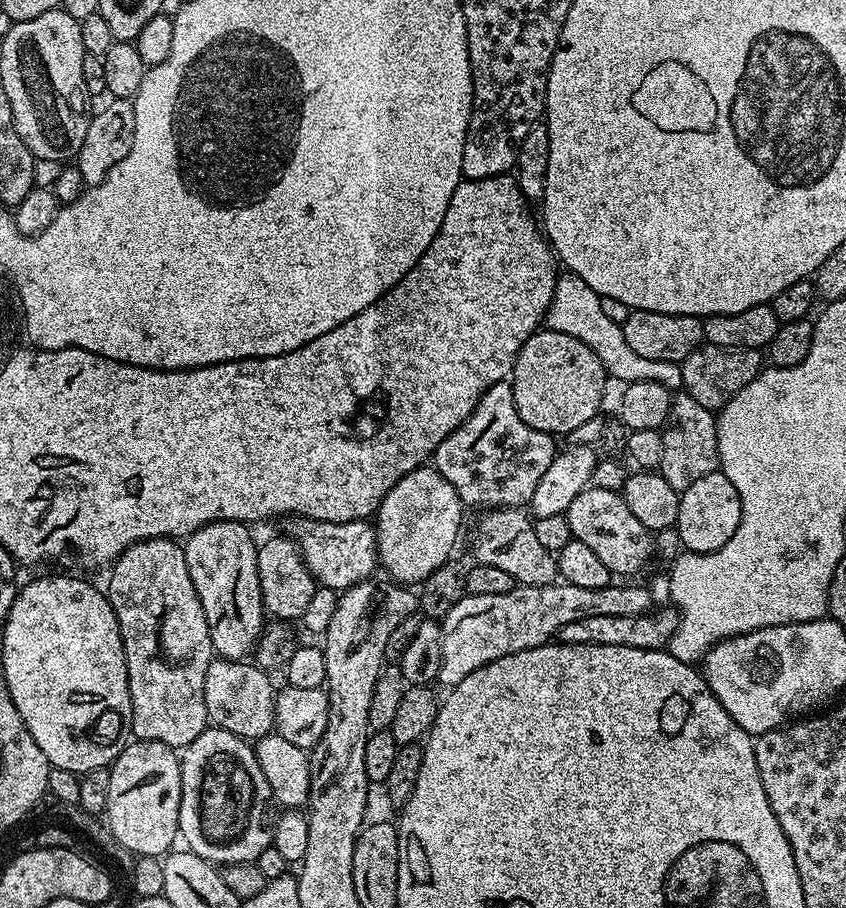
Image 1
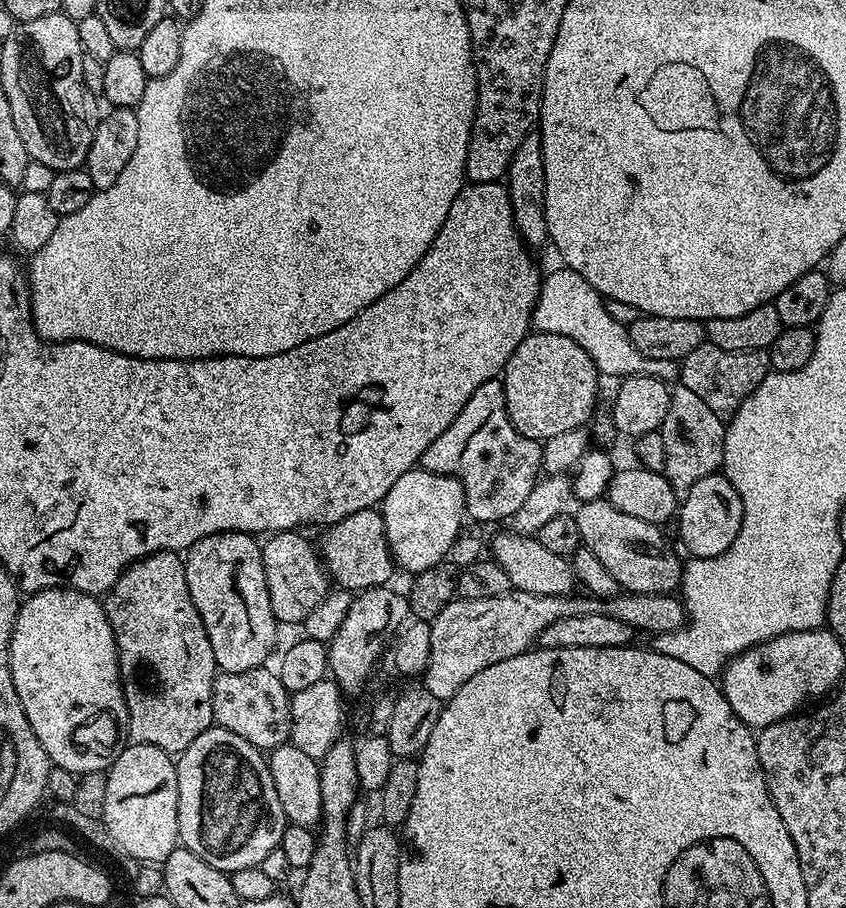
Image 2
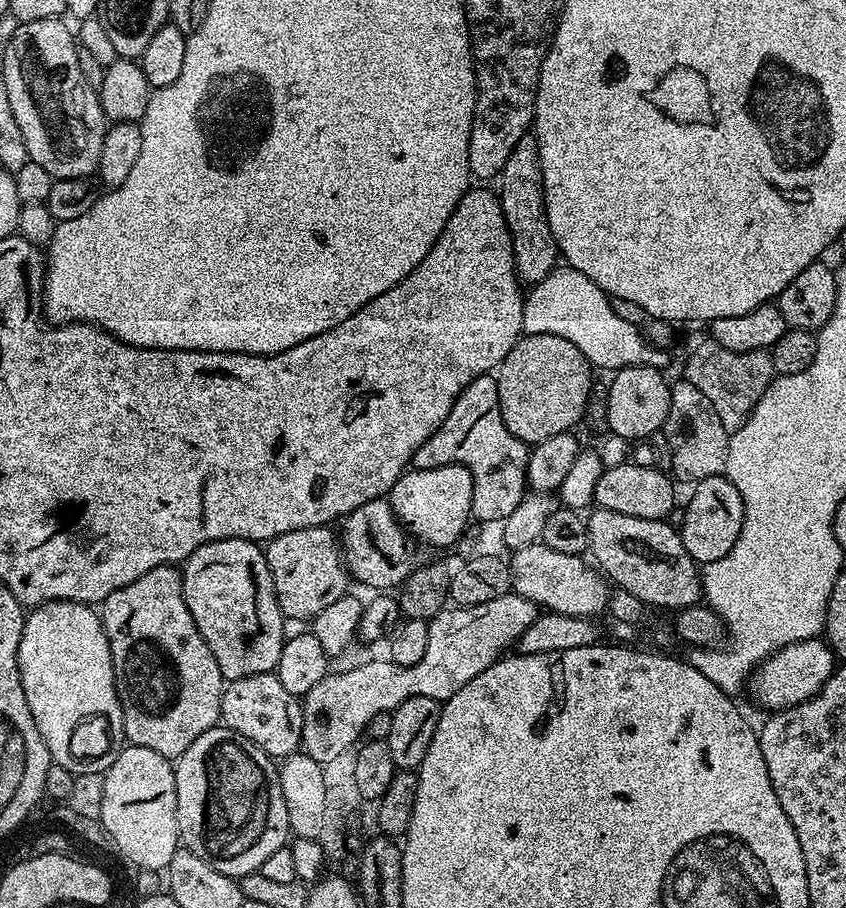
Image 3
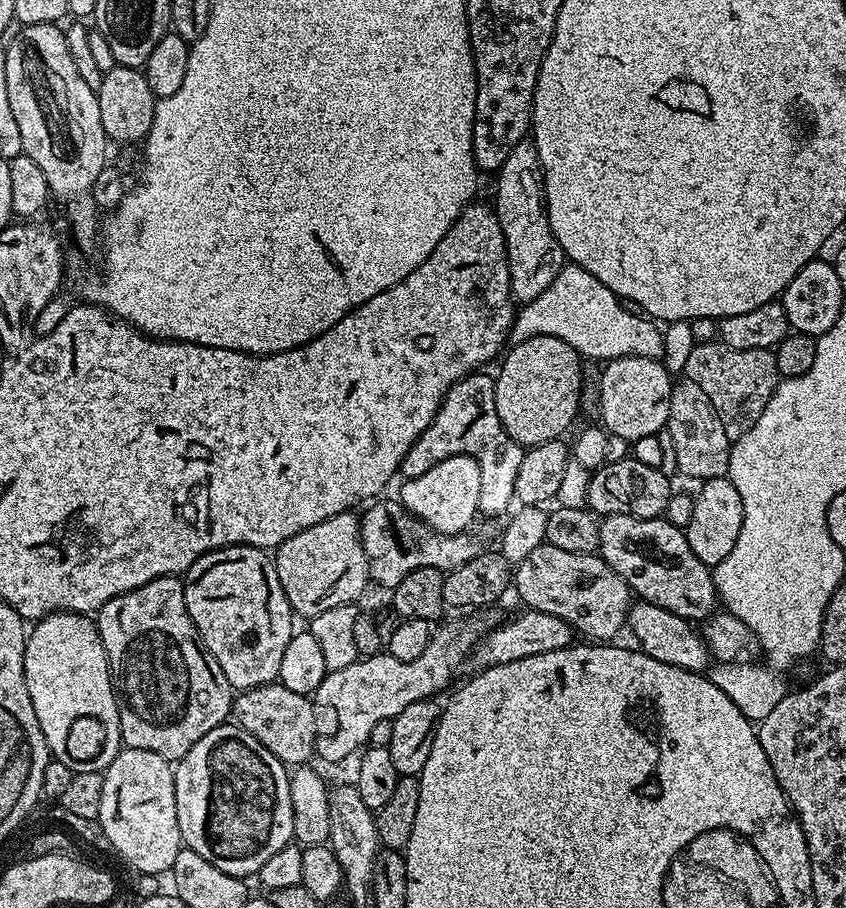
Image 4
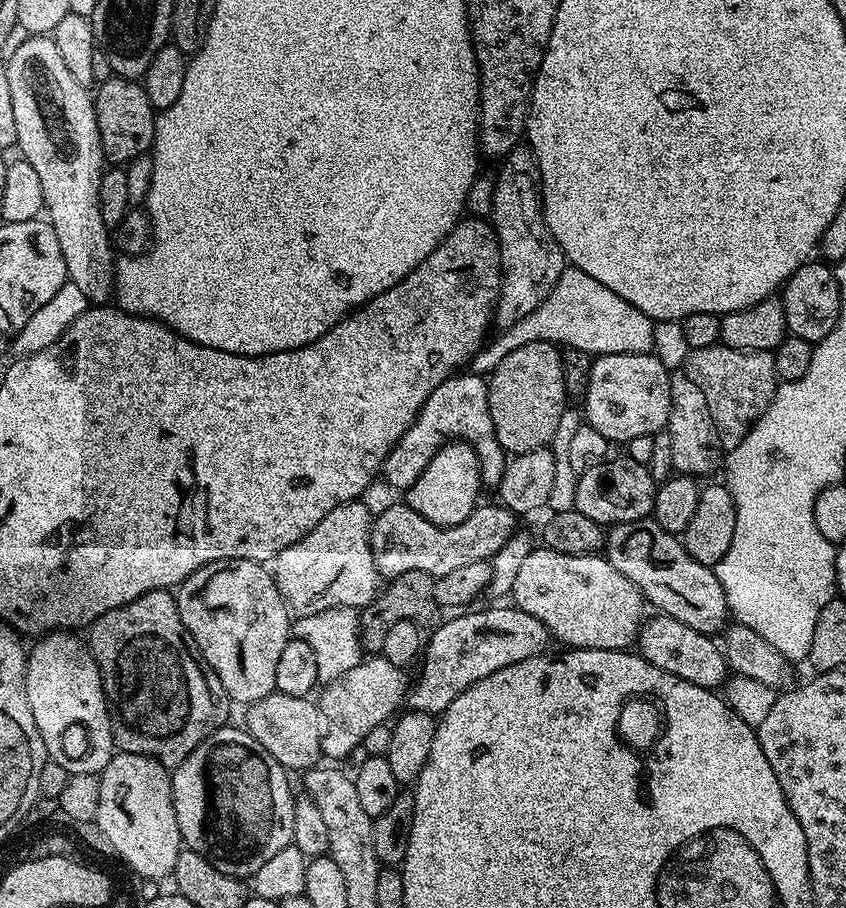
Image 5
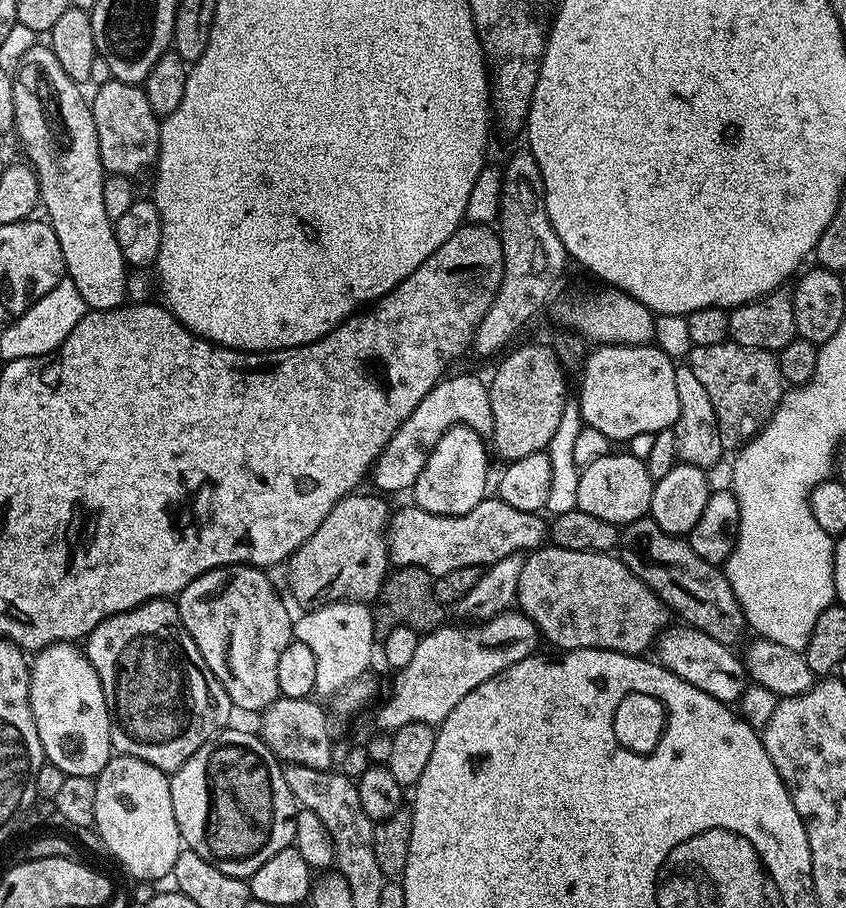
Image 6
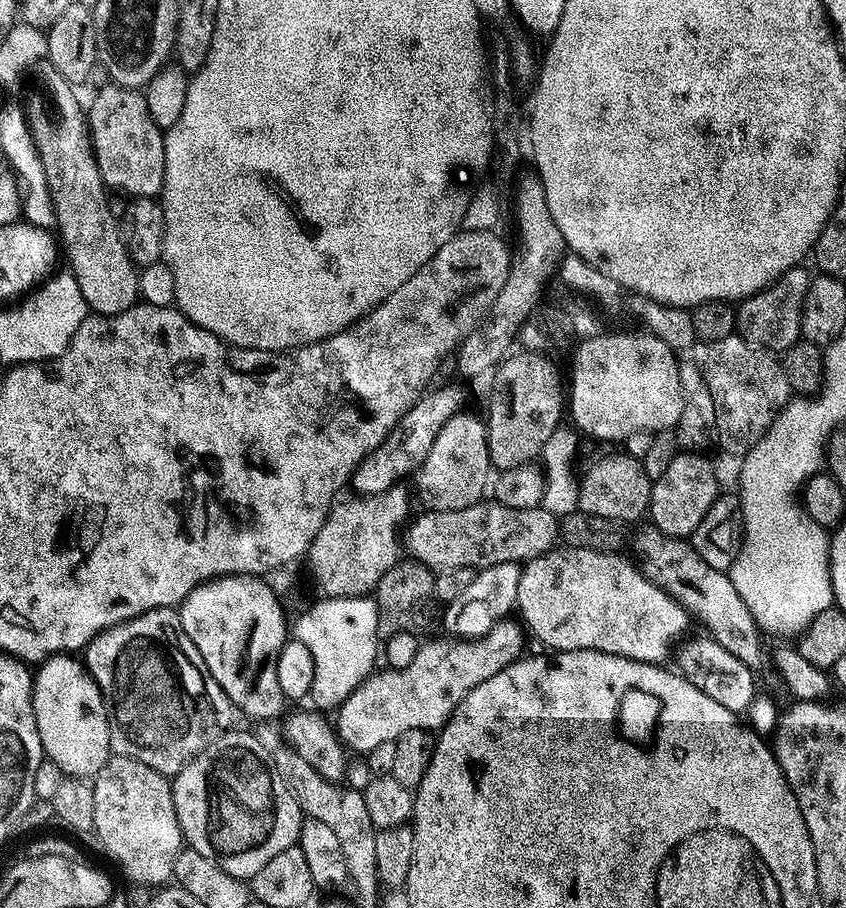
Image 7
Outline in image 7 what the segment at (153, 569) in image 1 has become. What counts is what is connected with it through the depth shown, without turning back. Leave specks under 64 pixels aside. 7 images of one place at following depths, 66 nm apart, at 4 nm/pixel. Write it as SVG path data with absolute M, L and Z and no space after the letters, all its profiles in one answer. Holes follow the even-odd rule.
M175 607L155 608L123 624L100 632L83 649L82 660L94 678L108 711L110 749L117 756L146 762L163 776L172 778L190 763L203 748L233 727L232 699L218 686L214 674L202 662L198 646L186 638Z

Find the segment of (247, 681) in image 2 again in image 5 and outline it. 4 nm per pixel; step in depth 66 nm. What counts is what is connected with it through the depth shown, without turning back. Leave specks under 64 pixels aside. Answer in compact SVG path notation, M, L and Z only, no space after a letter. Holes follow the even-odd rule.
M271 692L266 698L247 705L246 730L286 770L315 768L324 756L324 714L319 703L302 696Z

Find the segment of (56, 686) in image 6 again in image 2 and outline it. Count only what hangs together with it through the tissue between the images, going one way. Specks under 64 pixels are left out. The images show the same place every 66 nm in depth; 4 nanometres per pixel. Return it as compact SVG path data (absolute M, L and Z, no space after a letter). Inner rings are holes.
M43 588L21 603L8 647L8 665L14 690L26 710L26 718L42 742L49 761L77 774L104 772L126 747L128 707L120 682L119 652L103 603L89 592L73 588Z

